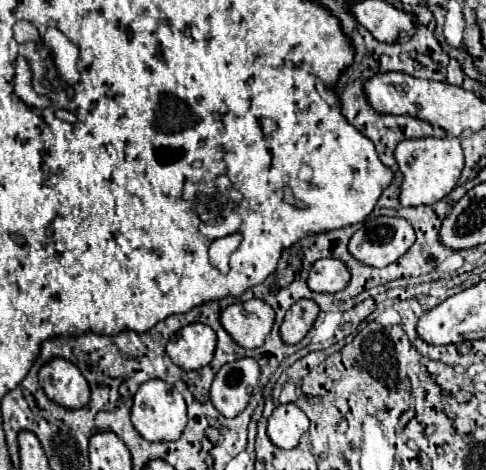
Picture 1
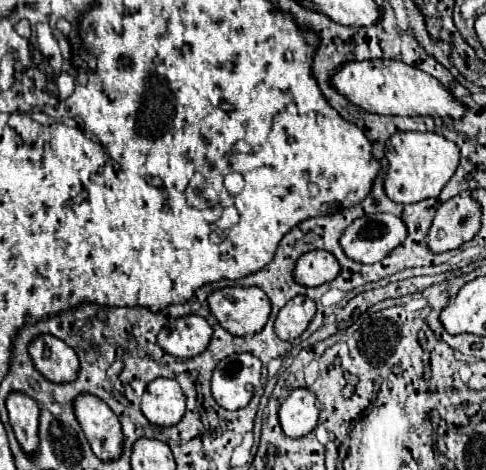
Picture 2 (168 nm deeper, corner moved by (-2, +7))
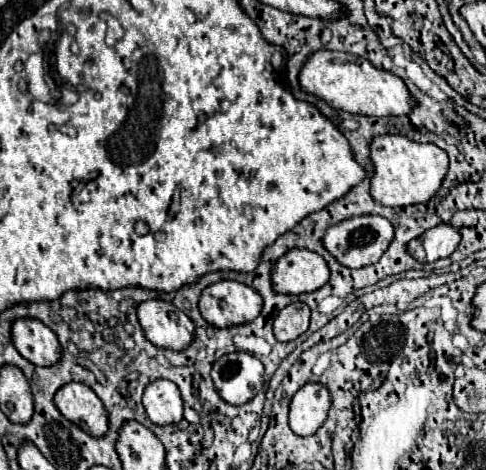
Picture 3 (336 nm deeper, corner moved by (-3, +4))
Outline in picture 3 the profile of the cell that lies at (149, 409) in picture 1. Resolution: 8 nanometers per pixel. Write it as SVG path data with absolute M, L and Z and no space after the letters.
M159 379L145 387L143 407L155 425L179 423L183 419L183 399L173 381Z

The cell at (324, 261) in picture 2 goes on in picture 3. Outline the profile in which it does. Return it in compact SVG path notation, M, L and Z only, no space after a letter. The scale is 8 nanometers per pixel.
M291 249L275 263L271 279L277 293L311 293L329 281L329 265L315 251Z

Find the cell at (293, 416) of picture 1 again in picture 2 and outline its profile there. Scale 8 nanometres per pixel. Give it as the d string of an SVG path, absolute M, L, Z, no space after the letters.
M296 388L280 406L280 424L286 436L300 438L310 434L318 424L316 396L308 388Z

